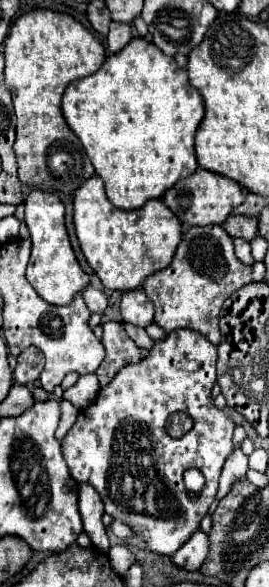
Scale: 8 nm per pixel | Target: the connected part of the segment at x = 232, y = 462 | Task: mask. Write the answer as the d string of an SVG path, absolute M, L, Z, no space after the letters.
M236 449L228 459L226 459L226 465L222 469L222 475L220 475L220 487L218 487L218 495L216 499L220 501L228 489L232 489L232 483L238 481L238 477L244 477L248 471L248 457L242 455L240 449Z

